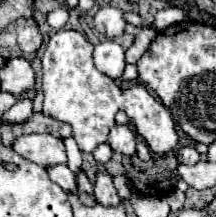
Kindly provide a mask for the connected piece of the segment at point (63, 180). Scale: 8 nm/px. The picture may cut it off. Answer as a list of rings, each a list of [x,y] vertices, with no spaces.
[[[55,164],[47,168],[47,174],[53,182],[57,182],[65,192],[77,192],[75,184],[75,174],[67,168],[67,164]]]

